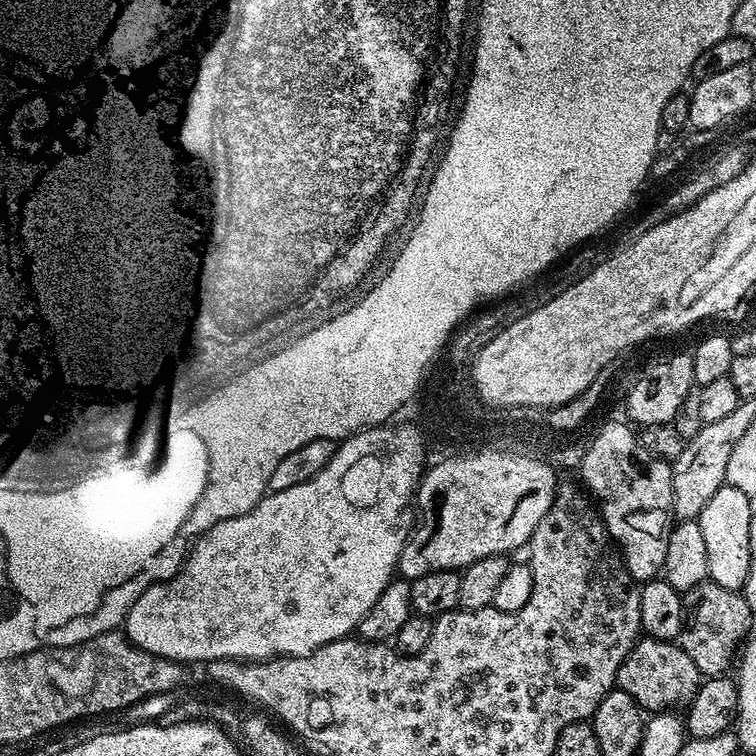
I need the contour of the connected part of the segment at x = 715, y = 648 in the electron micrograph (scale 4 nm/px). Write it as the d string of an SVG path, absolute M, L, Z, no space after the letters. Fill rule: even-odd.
M708 582L699 589L698 595L700 601L693 612L691 609L678 643L686 650L686 654L690 654L690 662L698 666L701 677L723 676L729 671L728 667L731 664L733 667L743 640L749 635L748 627L754 620L754 614L746 602L743 591L726 590L722 586Z

